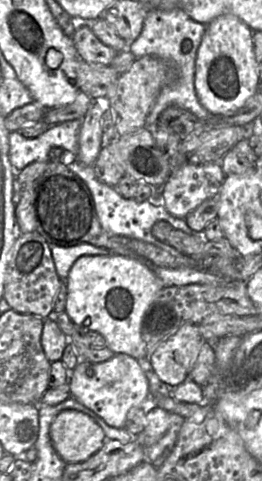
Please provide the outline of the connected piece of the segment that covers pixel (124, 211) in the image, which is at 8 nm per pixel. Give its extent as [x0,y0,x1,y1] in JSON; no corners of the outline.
[67,160,199,248]

